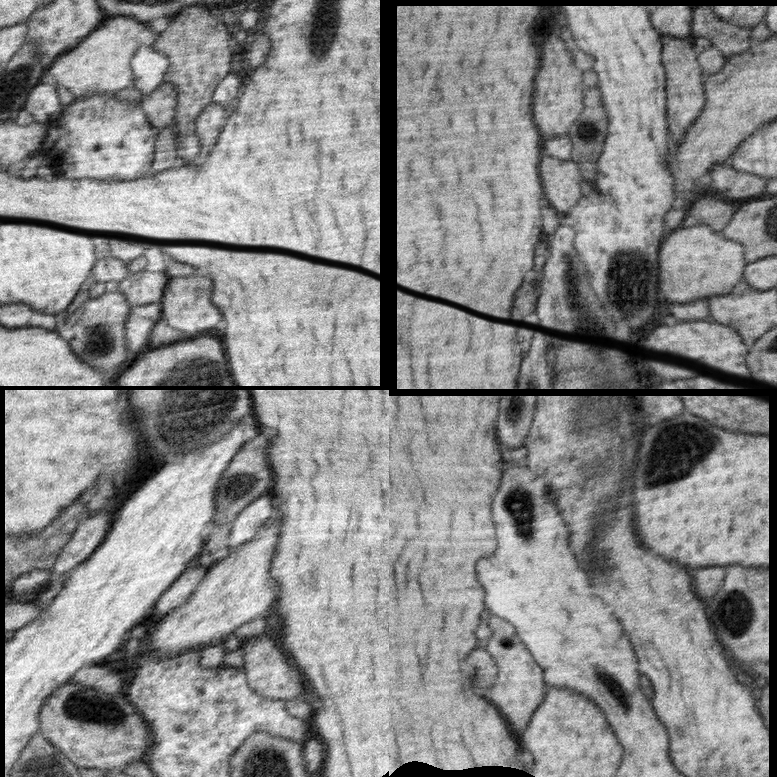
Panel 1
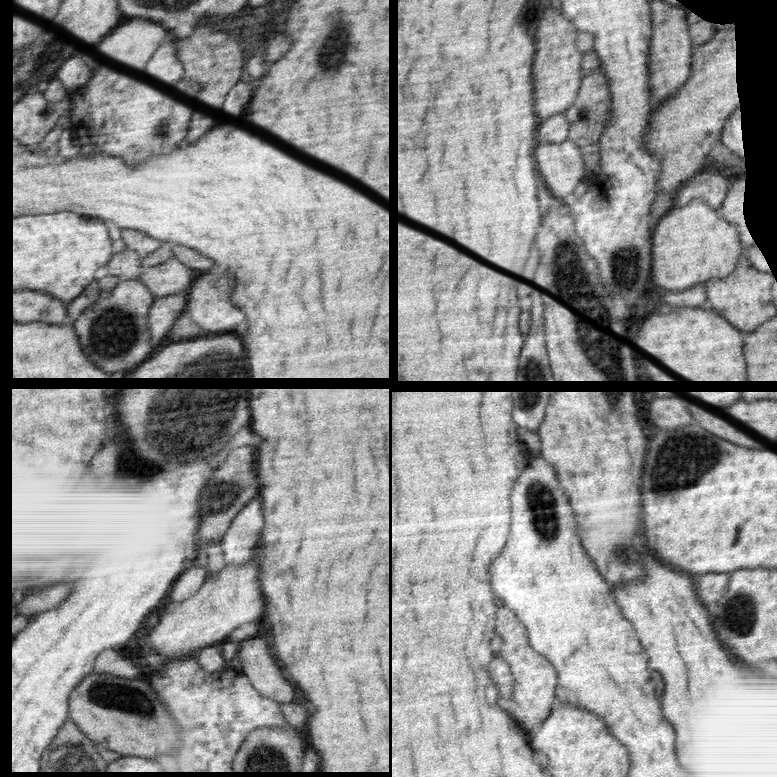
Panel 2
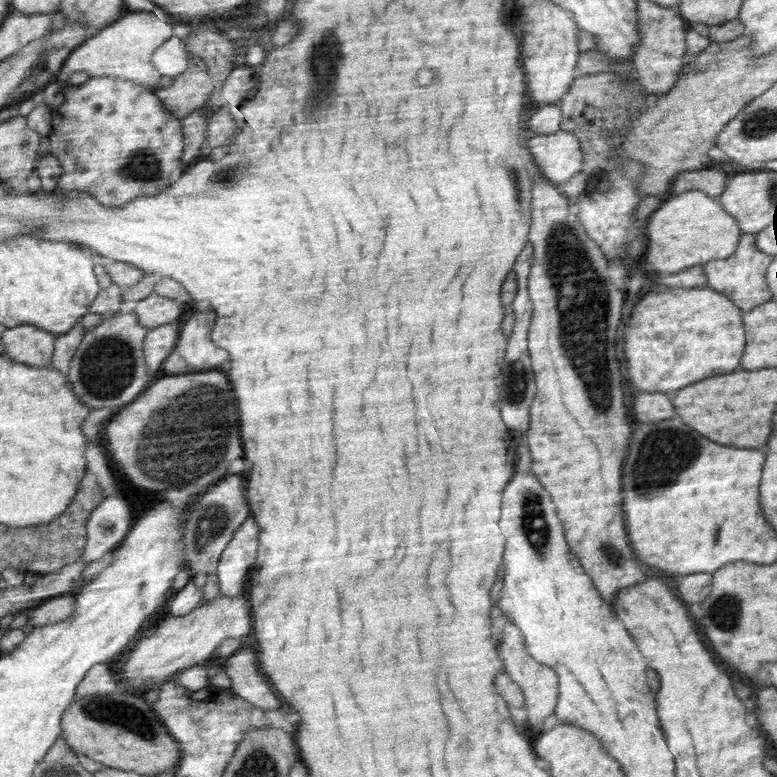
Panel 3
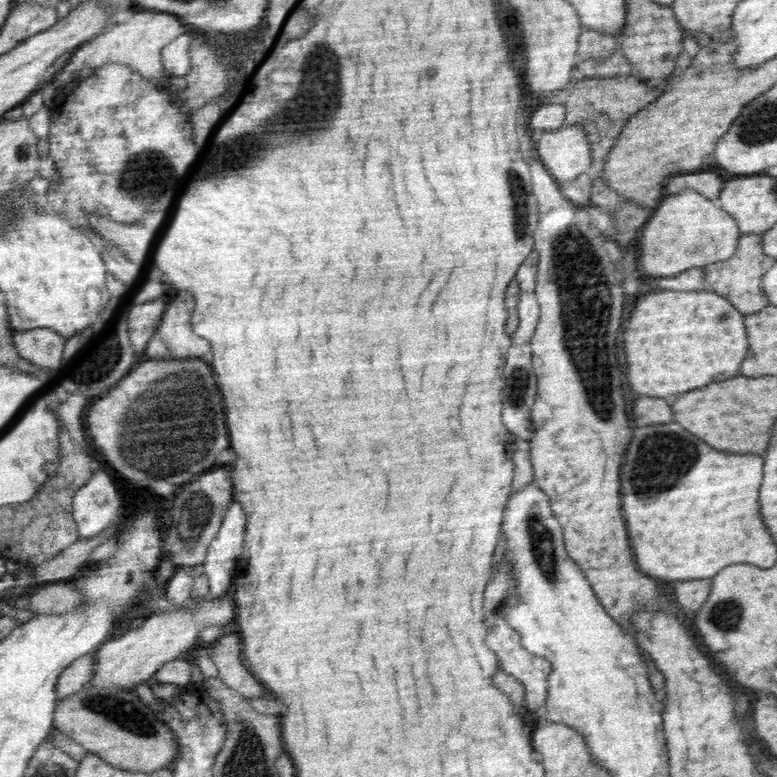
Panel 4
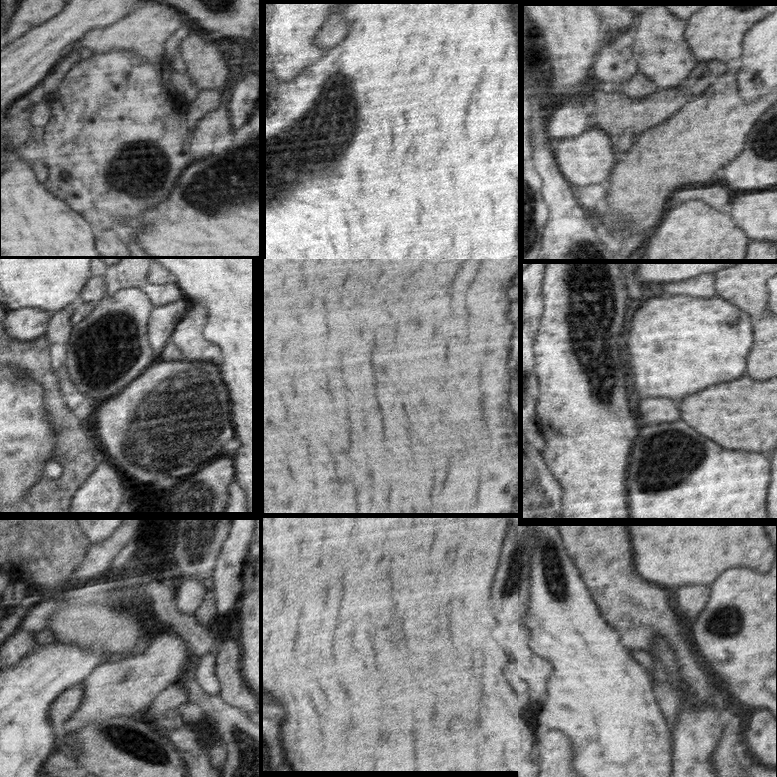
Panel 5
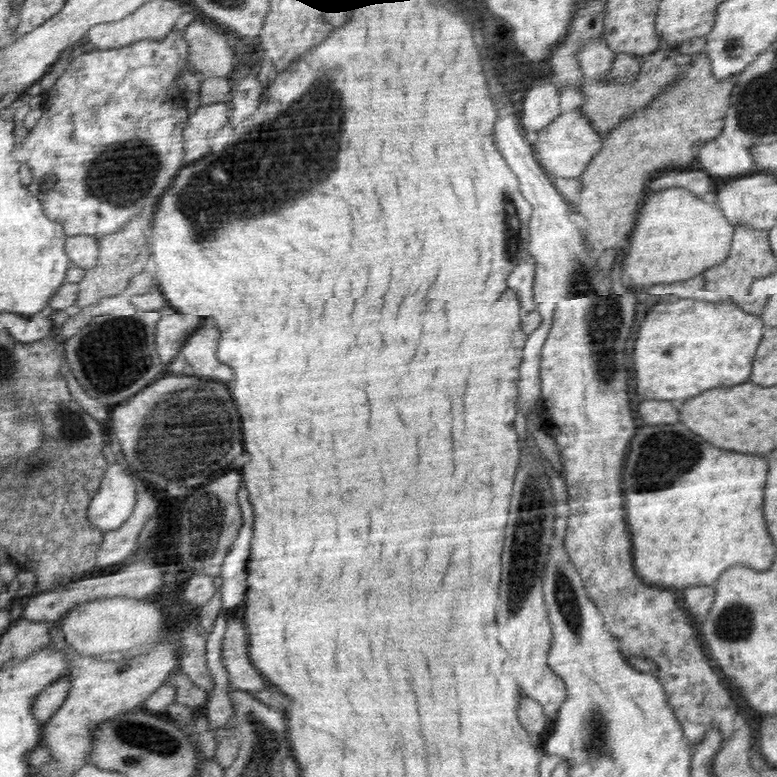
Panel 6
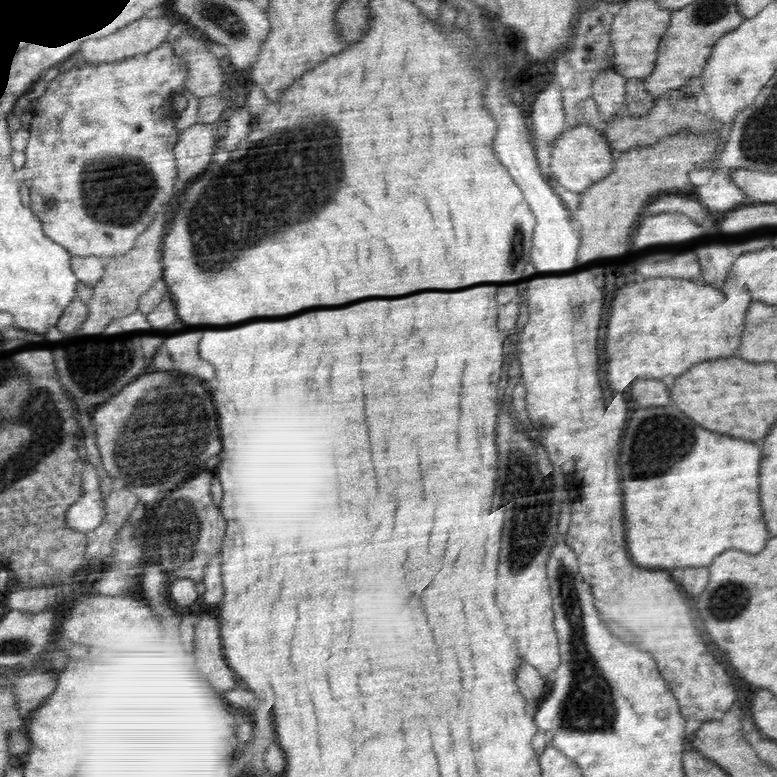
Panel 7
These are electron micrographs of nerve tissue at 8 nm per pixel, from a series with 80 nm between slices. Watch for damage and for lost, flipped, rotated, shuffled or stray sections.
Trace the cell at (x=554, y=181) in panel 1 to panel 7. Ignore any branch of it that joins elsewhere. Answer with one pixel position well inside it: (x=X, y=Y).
(x=579, y=159)

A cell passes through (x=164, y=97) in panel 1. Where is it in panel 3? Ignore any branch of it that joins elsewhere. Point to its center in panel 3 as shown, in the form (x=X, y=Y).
(x=190, y=92)

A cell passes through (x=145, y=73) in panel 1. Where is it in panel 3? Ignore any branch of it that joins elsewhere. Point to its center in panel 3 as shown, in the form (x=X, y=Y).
(x=171, y=59)

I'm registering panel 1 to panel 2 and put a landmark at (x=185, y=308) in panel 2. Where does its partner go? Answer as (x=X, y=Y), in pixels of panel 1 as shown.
(x=166, y=315)

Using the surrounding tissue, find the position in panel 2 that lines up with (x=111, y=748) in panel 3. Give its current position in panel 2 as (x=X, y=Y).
(x=121, y=736)

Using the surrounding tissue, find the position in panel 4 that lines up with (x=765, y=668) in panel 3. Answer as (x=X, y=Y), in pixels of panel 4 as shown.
(x=768, y=673)

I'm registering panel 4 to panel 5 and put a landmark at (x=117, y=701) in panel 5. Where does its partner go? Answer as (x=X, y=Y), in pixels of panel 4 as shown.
(x=115, y=678)

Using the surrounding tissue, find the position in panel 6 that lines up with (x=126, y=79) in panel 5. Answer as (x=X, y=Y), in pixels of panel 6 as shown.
(x=124, y=77)

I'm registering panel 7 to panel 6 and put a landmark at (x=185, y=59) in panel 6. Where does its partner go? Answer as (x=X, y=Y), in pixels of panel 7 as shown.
(x=173, y=79)

